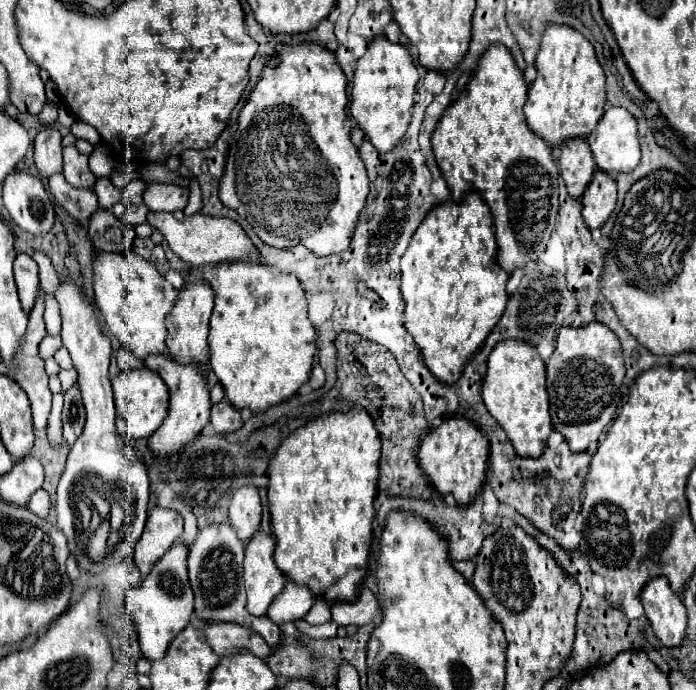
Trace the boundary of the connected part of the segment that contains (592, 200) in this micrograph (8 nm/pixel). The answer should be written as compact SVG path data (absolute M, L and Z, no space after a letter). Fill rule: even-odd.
M596 171L592 183L582 195L582 217L590 231L600 229L616 207L616 183L604 173Z

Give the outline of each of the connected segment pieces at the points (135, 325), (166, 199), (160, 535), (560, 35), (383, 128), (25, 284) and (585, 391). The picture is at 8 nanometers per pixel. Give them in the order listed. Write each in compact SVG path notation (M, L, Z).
M100 253L94 261L94 295L106 327L136 359L166 351L166 315L172 311L178 291L156 271L154 263L138 255Z
M146 183L144 203L152 213L174 213L186 207L188 189L166 183Z
M154 507L150 511L144 533L134 549L136 565L142 573L142 578L150 573L152 565L180 539L182 531L184 519L180 513L162 507Z
M548 25L542 35L536 71L538 77L528 89L524 107L528 127L552 147L572 137L588 137L596 121L600 121L600 115L604 115L606 105L604 71L590 41L568 25Z
M386 37L372 39L368 51L356 63L350 113L366 133L368 141L382 153L392 149L408 129L418 79L420 75L412 61L412 53L400 43L390 43Z
M18 255L14 261L14 277L16 277L16 289L20 293L20 303L24 305L24 313L30 313L36 301L36 295L40 291L38 281L38 265L30 255Z
M600 323L562 327L558 331L556 349L546 365L546 373L554 429L566 437L572 451L586 451L614 421L618 405L622 403L620 387L626 369L618 337Z

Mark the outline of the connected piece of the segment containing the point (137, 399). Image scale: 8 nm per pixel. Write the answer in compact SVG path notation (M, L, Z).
M142 367L136 371L120 373L116 379L112 379L112 389L114 389L116 411L124 417L124 421L128 425L128 433L134 439L150 437L166 419L166 415L168 415L168 387L154 371Z

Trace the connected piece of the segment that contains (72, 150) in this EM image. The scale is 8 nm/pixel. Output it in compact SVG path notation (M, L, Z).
M74 145L64 147L62 173L66 181L78 189L92 189L96 183L96 177L88 167L88 155L82 155Z

